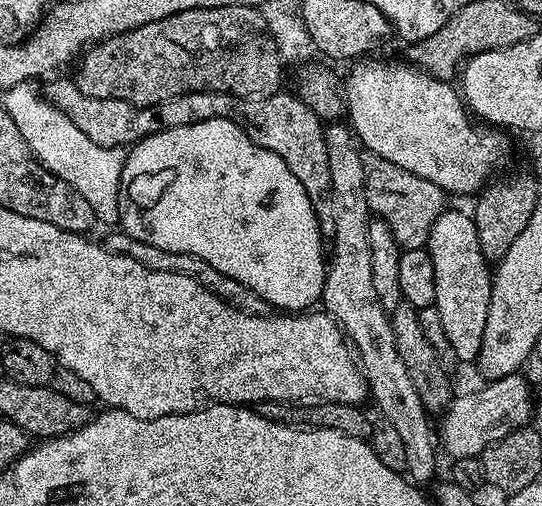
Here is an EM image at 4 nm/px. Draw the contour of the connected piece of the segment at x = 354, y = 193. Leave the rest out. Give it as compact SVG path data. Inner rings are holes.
M336 120L324 131L326 148L328 149L328 163L330 164L330 203L332 202L332 250L330 246L330 261L326 266L324 276L324 293L322 306L327 314L338 323L344 331L344 337L348 339L355 357L358 359L360 372L368 381L371 401L376 401L376 406L381 410L383 417L394 429L398 431L402 444L406 448L406 474L413 483L431 483L437 477L436 474L436 450L438 454L438 442L434 437L434 426L430 421L430 415L424 409L422 400L418 400L418 392L414 389L414 383L398 357L398 348L394 348L394 332L389 311L378 304L378 296L374 296L374 279L370 273L370 240L368 239L368 223L370 211L368 201L364 195L364 175L366 173L365 159L360 159L361 151L354 141L354 134L343 121Z

